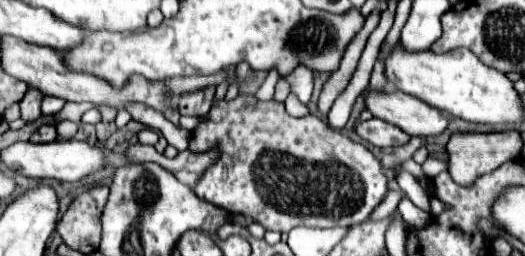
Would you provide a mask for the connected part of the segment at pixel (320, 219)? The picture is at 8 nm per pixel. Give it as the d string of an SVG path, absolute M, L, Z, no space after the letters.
M238 96L230 102L214 102L212 106L212 112L208 112L206 116L206 122L200 124L194 132L192 132L192 140L190 140L190 150L200 150L200 152L206 152L210 150L212 146L218 146L222 156L220 160L208 168L208 172L204 172L202 180L198 182L196 186L196 196L200 200L206 200L218 208L224 208L228 212L234 212L234 214L248 214L252 216L258 224L262 224L266 230L276 230L276 232L290 232L290 228L296 228L296 226L310 226L310 228L336 228L336 226L352 226L352 224L360 224L360 222L366 222L370 218L370 214L376 210L376 206L384 200L386 192L388 192L388 176L384 174L384 166L380 164L380 160L360 142L354 142L350 140L348 136L344 136L342 132L332 132L320 118L316 118L314 114L308 114L304 118L292 118L286 114L284 106L270 100L270 102L260 102L256 100L254 96Z

